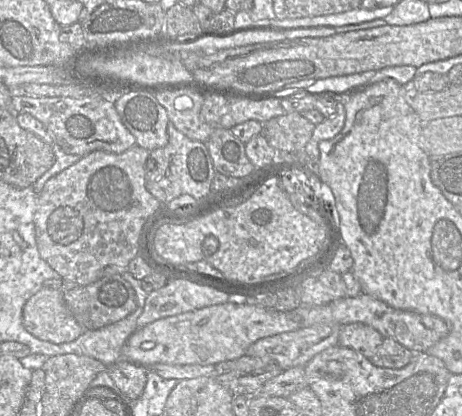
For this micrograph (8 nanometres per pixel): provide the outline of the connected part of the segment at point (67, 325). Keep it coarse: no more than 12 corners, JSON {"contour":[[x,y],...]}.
{"contour":[[45,285],[25,303],[35,337],[71,342],[87,330],[62,290]]}

